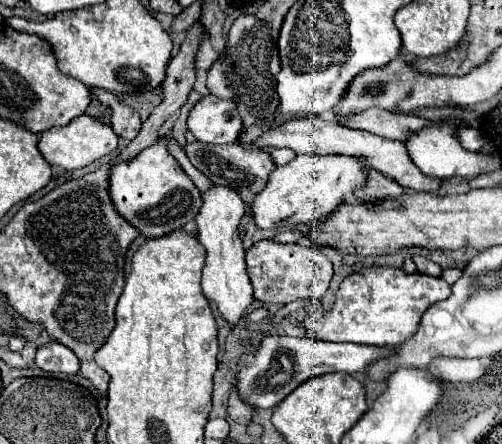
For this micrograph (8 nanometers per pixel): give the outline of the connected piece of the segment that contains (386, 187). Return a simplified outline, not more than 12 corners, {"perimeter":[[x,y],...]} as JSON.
{"perimeter":[[367,171],[365,187],[355,191],[359,201],[399,195],[405,189],[393,179]]}

